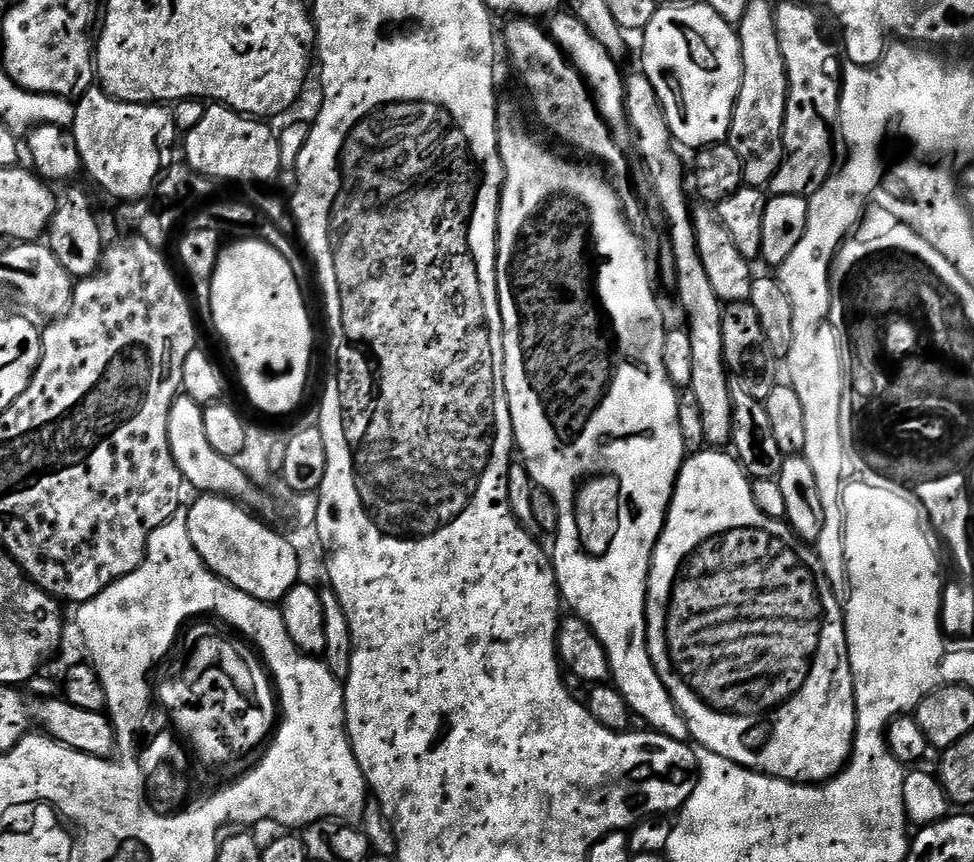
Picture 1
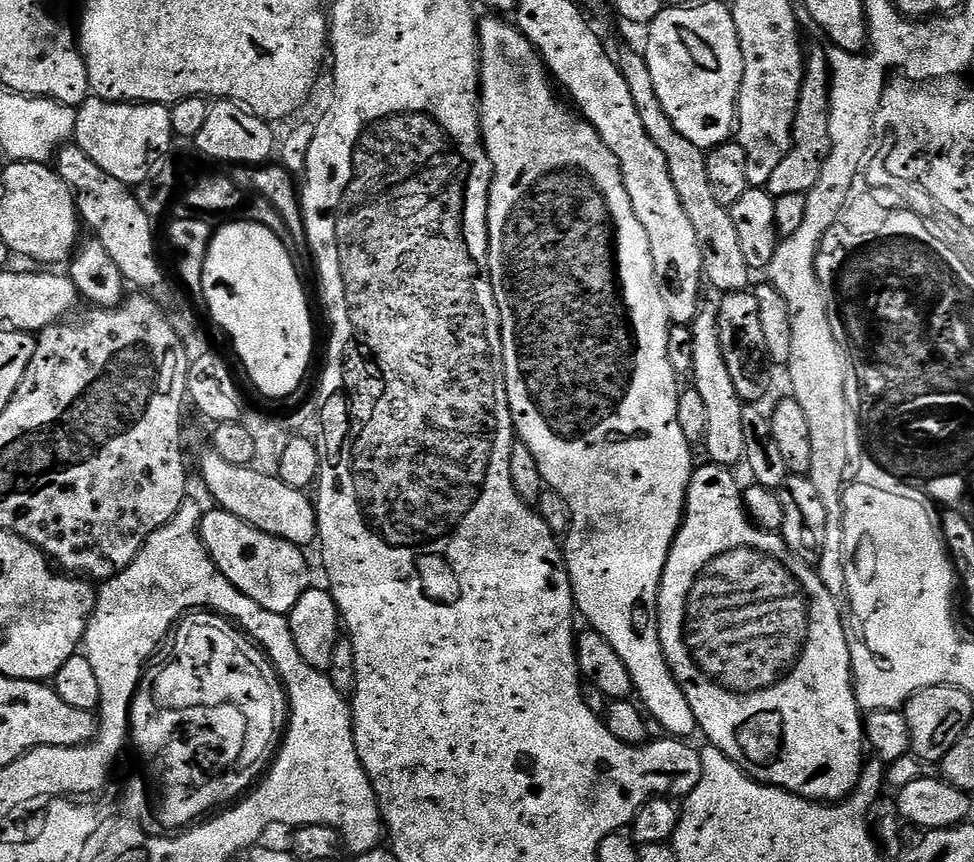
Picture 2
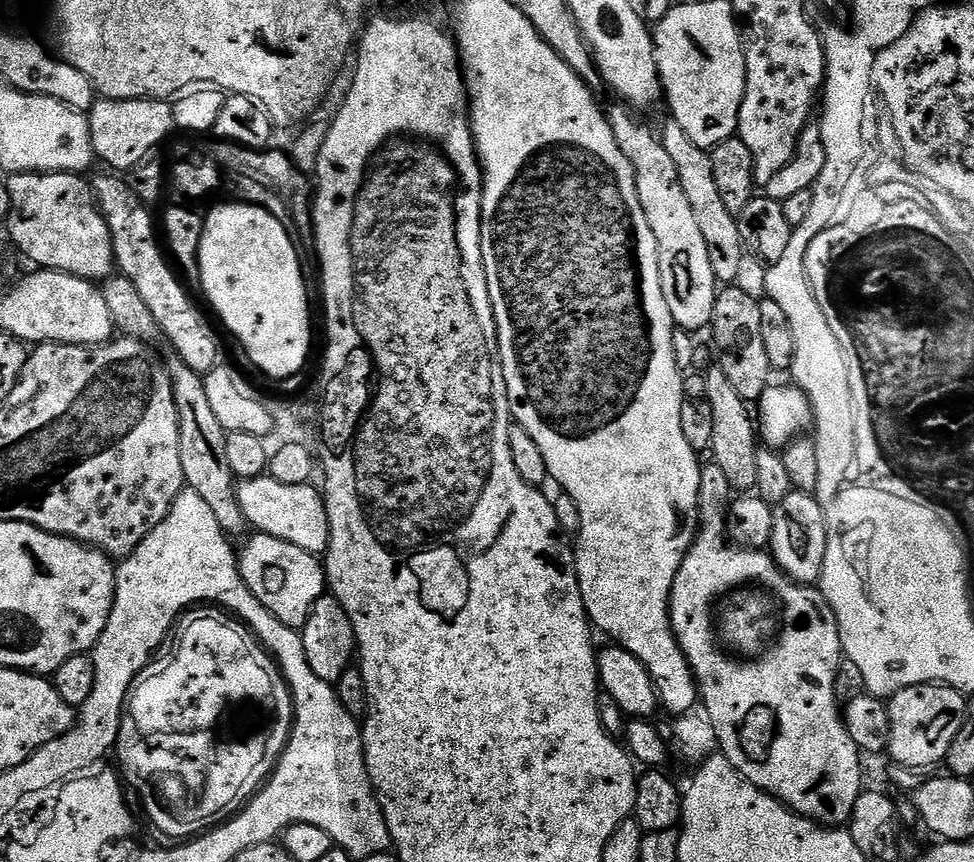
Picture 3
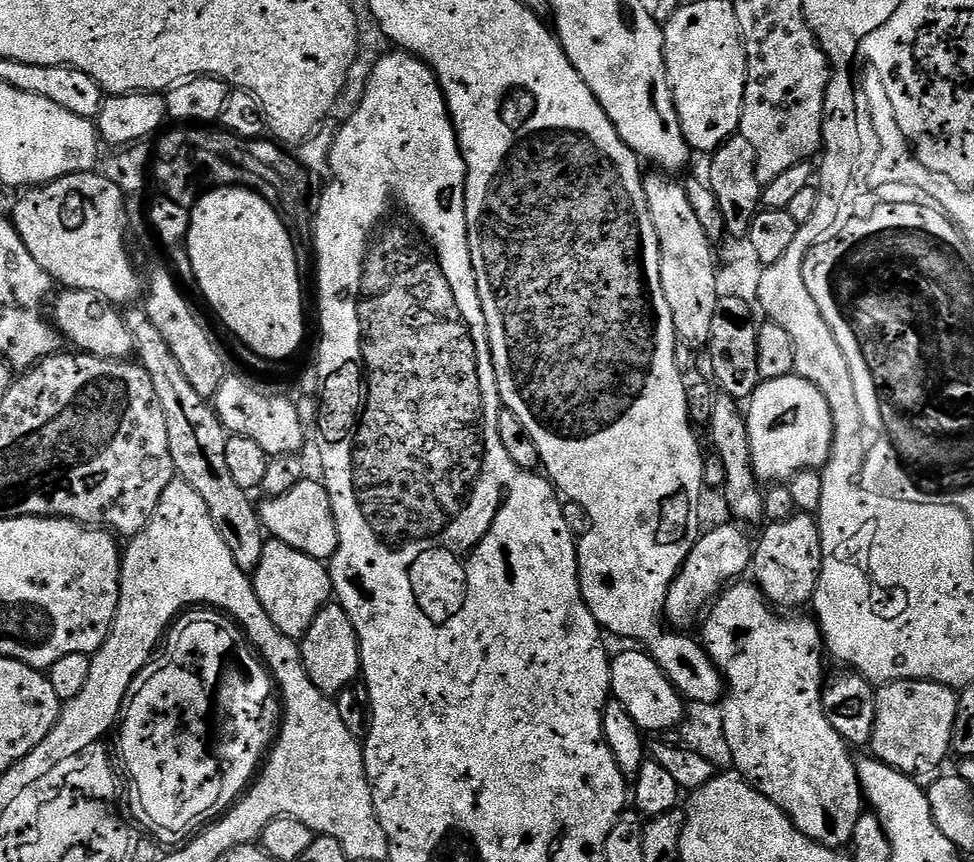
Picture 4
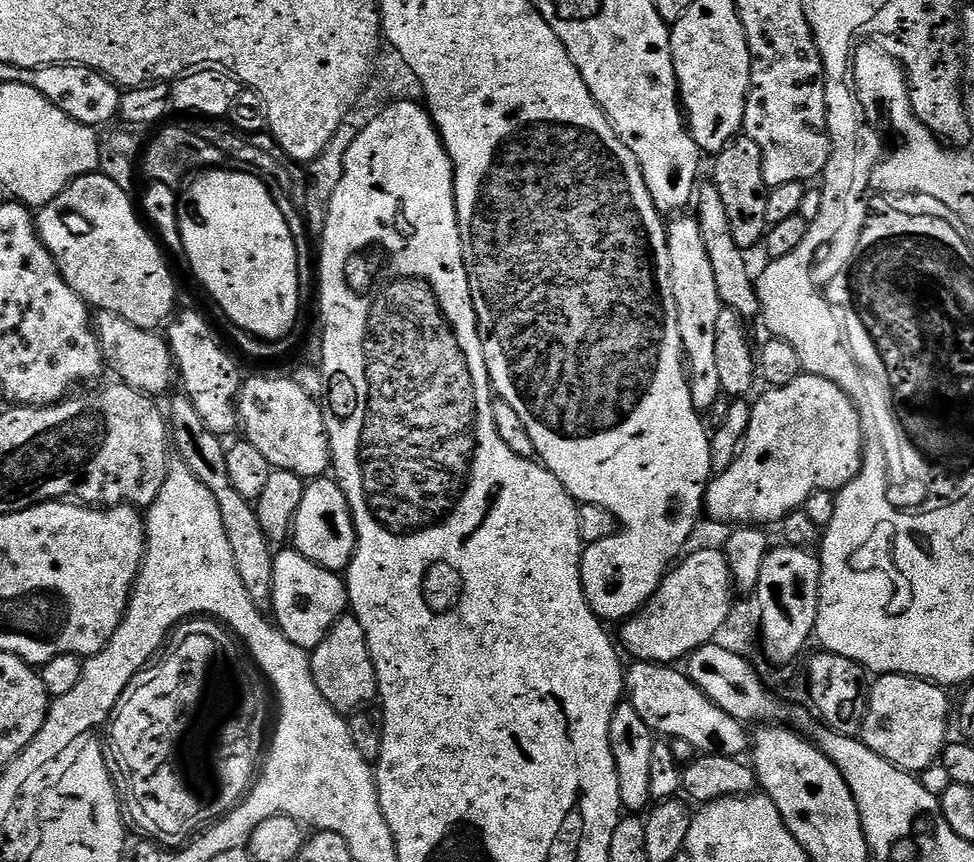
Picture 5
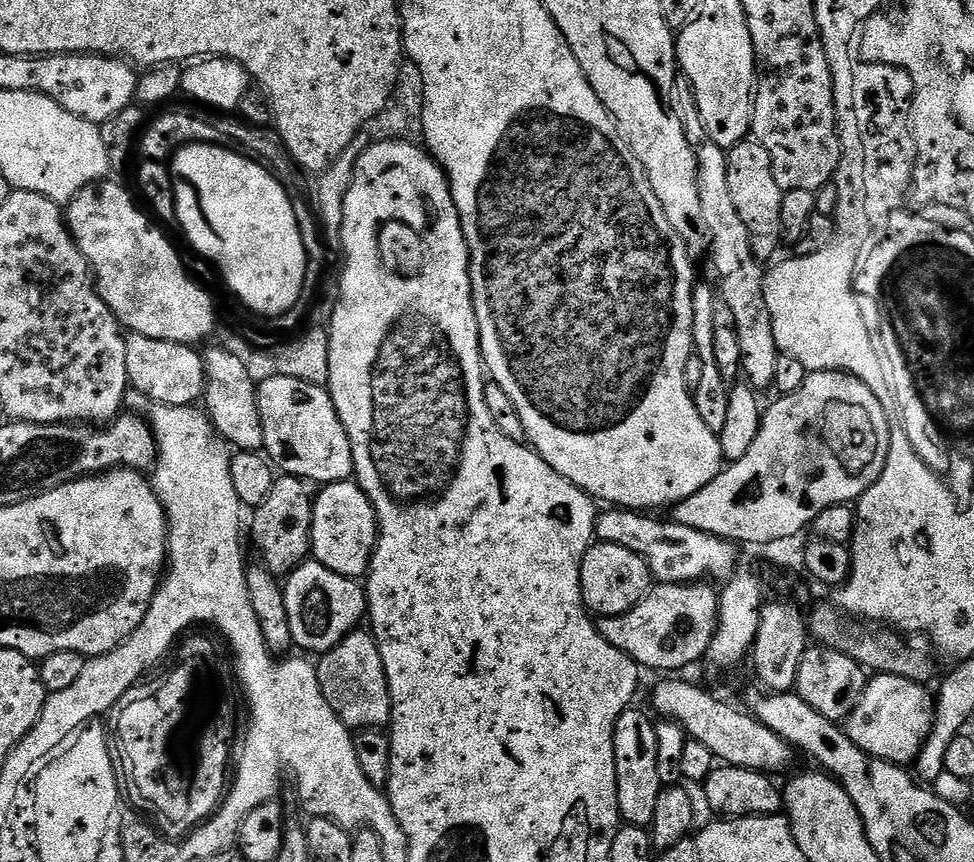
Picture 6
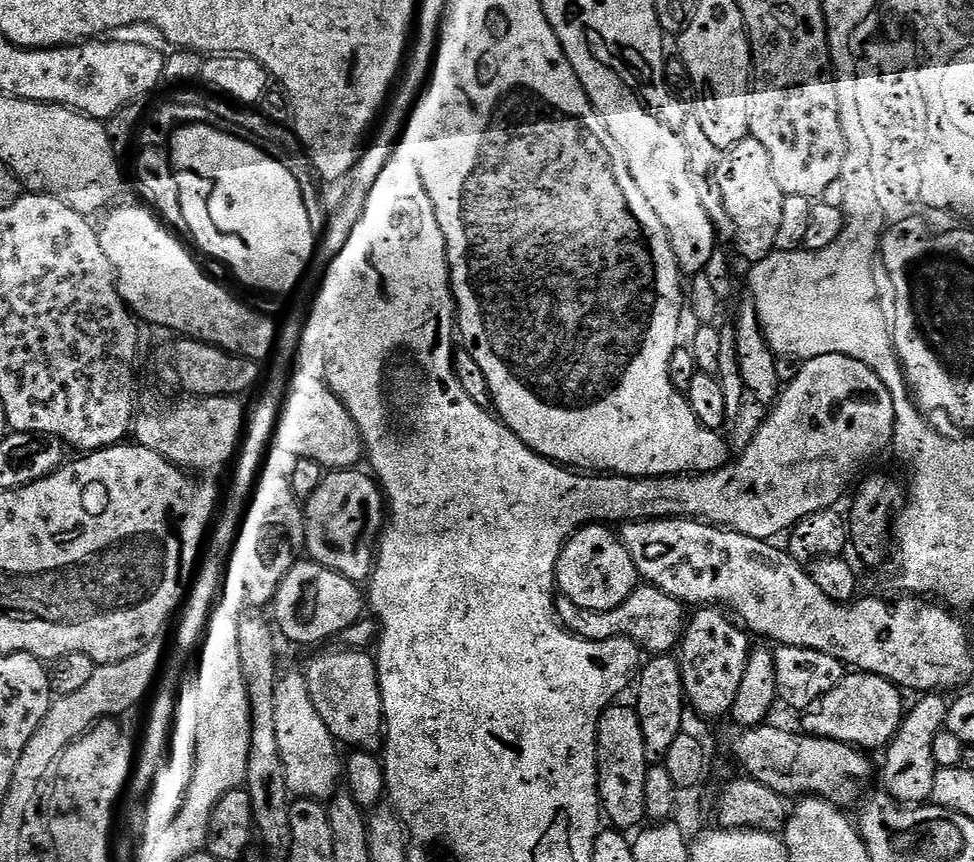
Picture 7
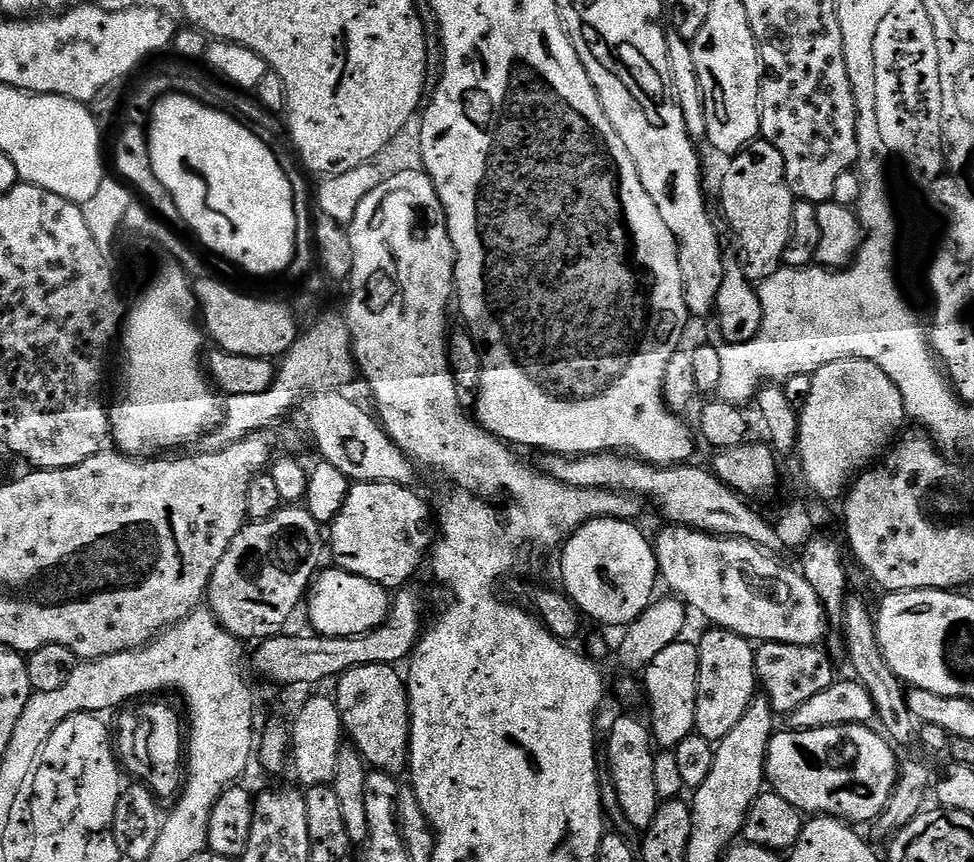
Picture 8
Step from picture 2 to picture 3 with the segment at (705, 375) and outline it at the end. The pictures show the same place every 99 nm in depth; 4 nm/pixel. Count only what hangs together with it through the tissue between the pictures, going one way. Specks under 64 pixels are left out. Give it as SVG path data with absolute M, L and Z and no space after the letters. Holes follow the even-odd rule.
M712 366L704 380L704 392L708 395L708 408L712 411L712 456L711 459L726 474L729 489L748 494L756 487L758 478L758 428L754 416L748 413L749 401L743 400L734 390L719 366Z

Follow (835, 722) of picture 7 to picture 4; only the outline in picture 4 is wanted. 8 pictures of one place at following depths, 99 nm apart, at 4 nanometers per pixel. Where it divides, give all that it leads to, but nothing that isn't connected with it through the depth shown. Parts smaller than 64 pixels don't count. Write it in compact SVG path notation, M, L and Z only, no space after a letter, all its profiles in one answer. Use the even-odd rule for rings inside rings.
M891 680L876 688L876 713L874 730L870 741L871 755L886 766L905 774L940 768L943 760L950 756L952 731L955 726L957 693L933 680Z

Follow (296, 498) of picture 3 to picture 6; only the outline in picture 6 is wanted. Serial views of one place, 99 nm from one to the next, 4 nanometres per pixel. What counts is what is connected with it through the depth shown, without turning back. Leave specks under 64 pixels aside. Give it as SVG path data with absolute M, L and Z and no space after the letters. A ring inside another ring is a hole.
M355 482L326 484L319 491L314 496L310 535L310 552L315 563L334 570L334 574L349 578L363 577L367 573L378 535L372 503Z

